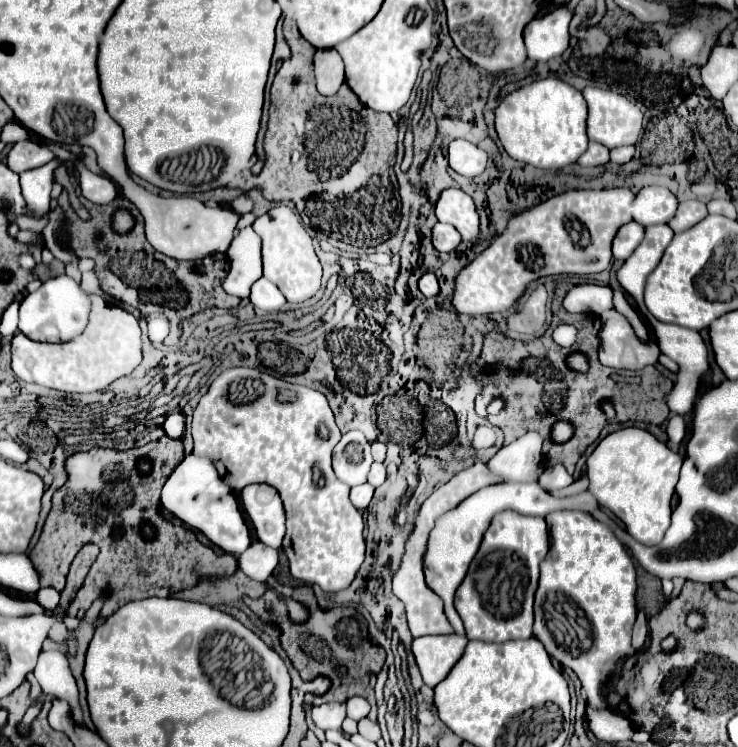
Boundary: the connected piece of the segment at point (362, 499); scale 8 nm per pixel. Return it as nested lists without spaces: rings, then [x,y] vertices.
[[[362,483],[362,485],[356,485],[356,487],[350,489],[350,501],[352,501],[352,505],[354,505],[356,509],[360,509],[360,511],[368,507],[372,495],[374,495],[374,487],[368,485],[368,483]]]

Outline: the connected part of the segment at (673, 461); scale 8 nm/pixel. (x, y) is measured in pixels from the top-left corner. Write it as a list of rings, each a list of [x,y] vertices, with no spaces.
[[[624,427],[606,435],[588,457],[588,489],[600,507],[610,509],[626,525],[626,531],[636,541],[656,545],[670,527],[670,499],[678,483],[680,467],[682,457],[672,453],[654,435],[638,427]]]

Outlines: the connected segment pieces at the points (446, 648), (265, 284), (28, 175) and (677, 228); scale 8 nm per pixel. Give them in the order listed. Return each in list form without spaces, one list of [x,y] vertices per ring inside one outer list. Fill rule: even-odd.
[[[456,633],[414,639],[412,653],[416,659],[418,671],[422,675],[422,681],[428,687],[436,687],[456,665],[456,659],[462,657],[466,645],[468,645],[468,639]]]
[[[260,277],[254,285],[252,285],[252,295],[250,295],[250,301],[254,307],[262,309],[264,313],[278,313],[284,309],[286,305],[286,299],[284,295],[280,293],[280,289],[270,283],[268,279]]]
[[[58,159],[20,173],[22,195],[34,215],[46,213],[50,209],[50,191],[54,185],[54,169],[60,165]]]
[[[692,199],[692,201],[682,201],[676,209],[676,215],[668,221],[668,225],[672,227],[674,233],[686,231],[688,227],[694,227],[698,221],[702,221],[708,215],[706,211],[706,203]]]

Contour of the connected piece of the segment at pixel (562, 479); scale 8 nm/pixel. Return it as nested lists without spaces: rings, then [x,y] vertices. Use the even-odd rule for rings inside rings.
[[[556,464],[556,467],[550,467],[546,469],[540,479],[538,479],[538,485],[546,491],[554,491],[559,486],[568,486],[574,482],[572,475],[566,473],[566,469],[562,464]]]

